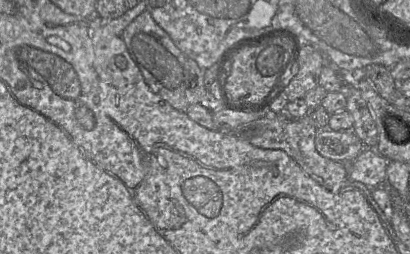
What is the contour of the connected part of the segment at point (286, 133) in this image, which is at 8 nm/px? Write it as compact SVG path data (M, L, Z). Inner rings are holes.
M267 112L257 120L238 126L233 134L259 148L283 150L322 186L339 185L349 178L348 170L344 163L326 158L317 151L315 146L317 132L316 122L307 115L300 119L292 119L285 113Z

